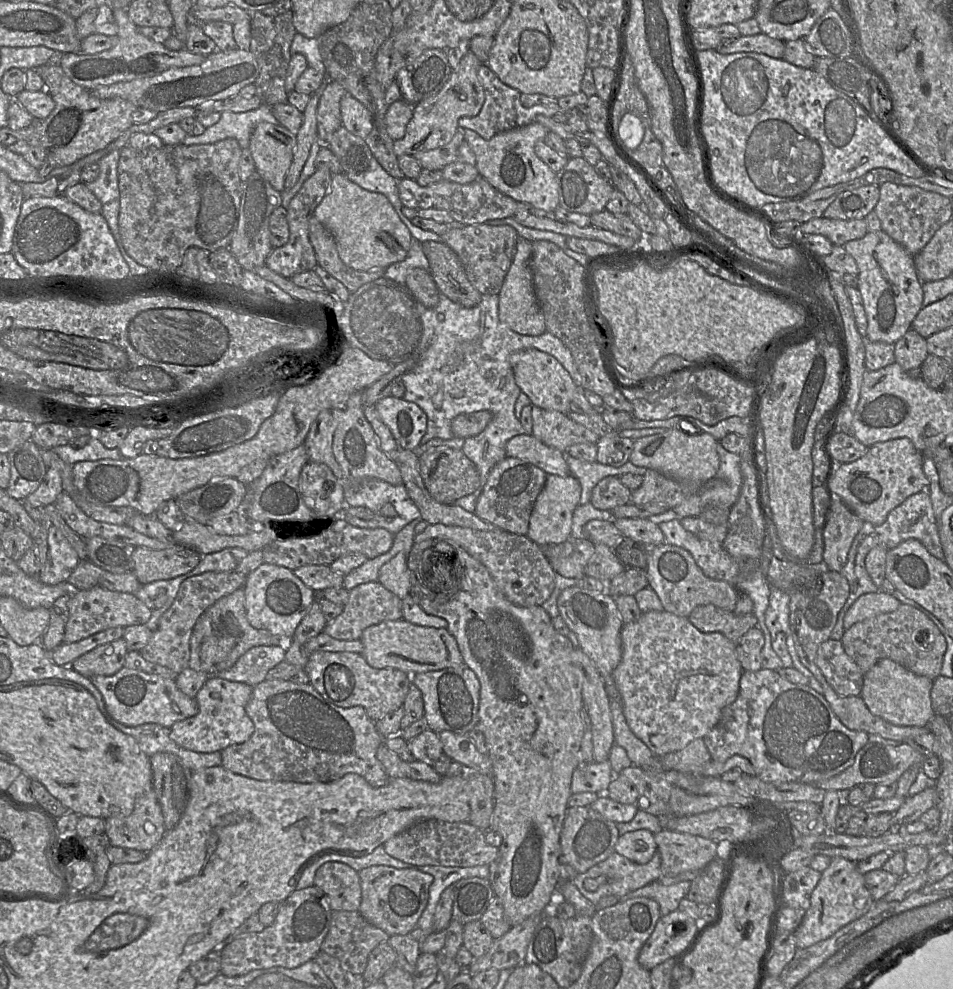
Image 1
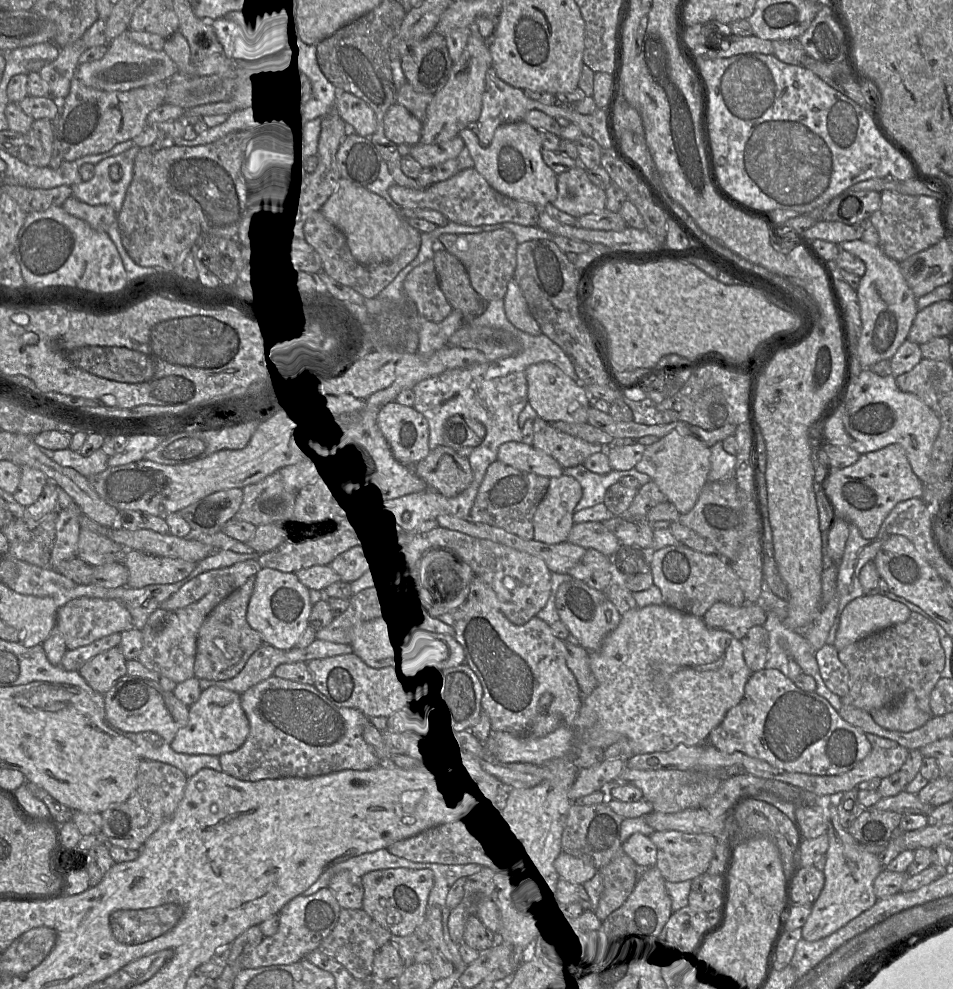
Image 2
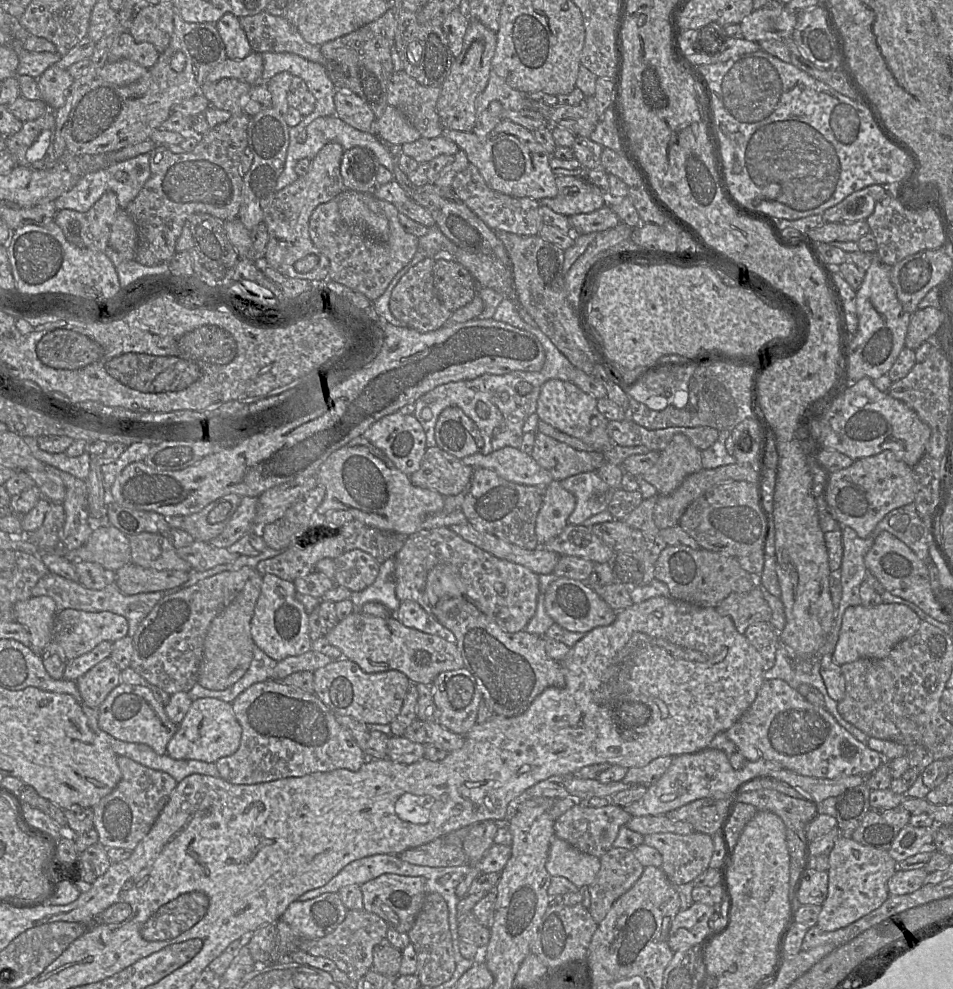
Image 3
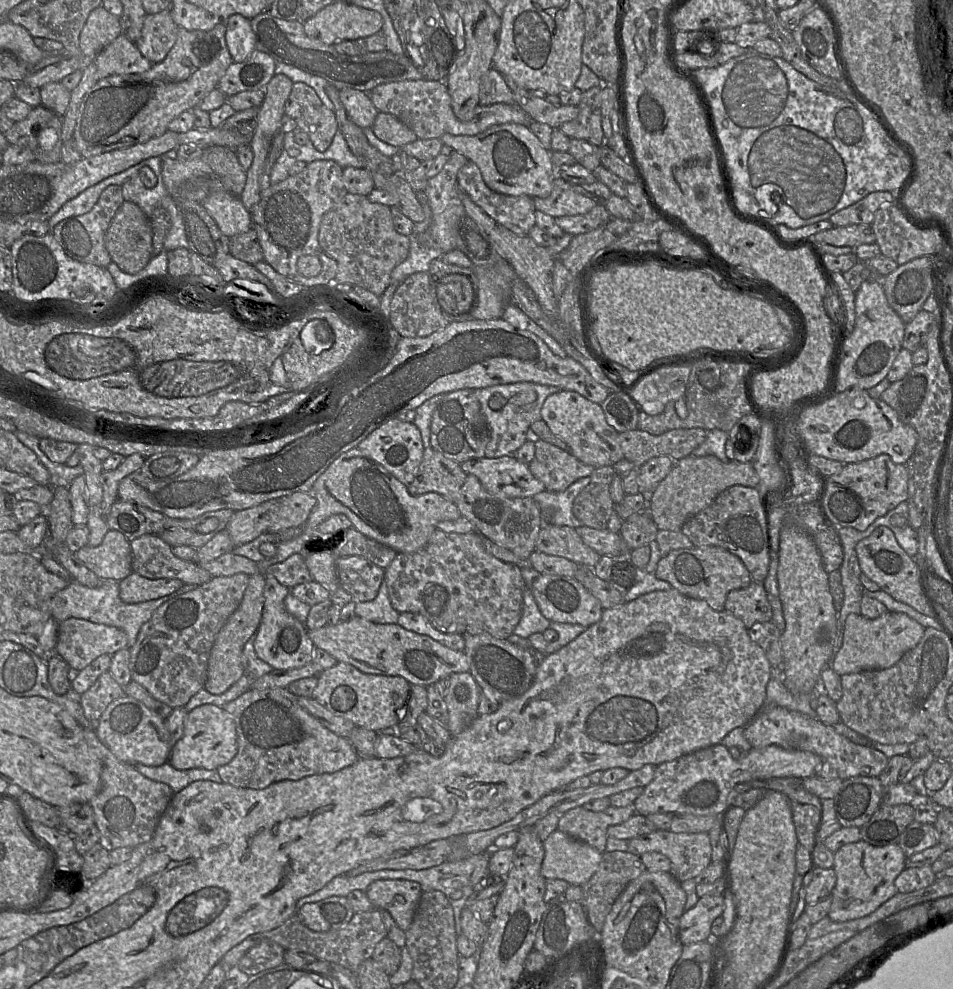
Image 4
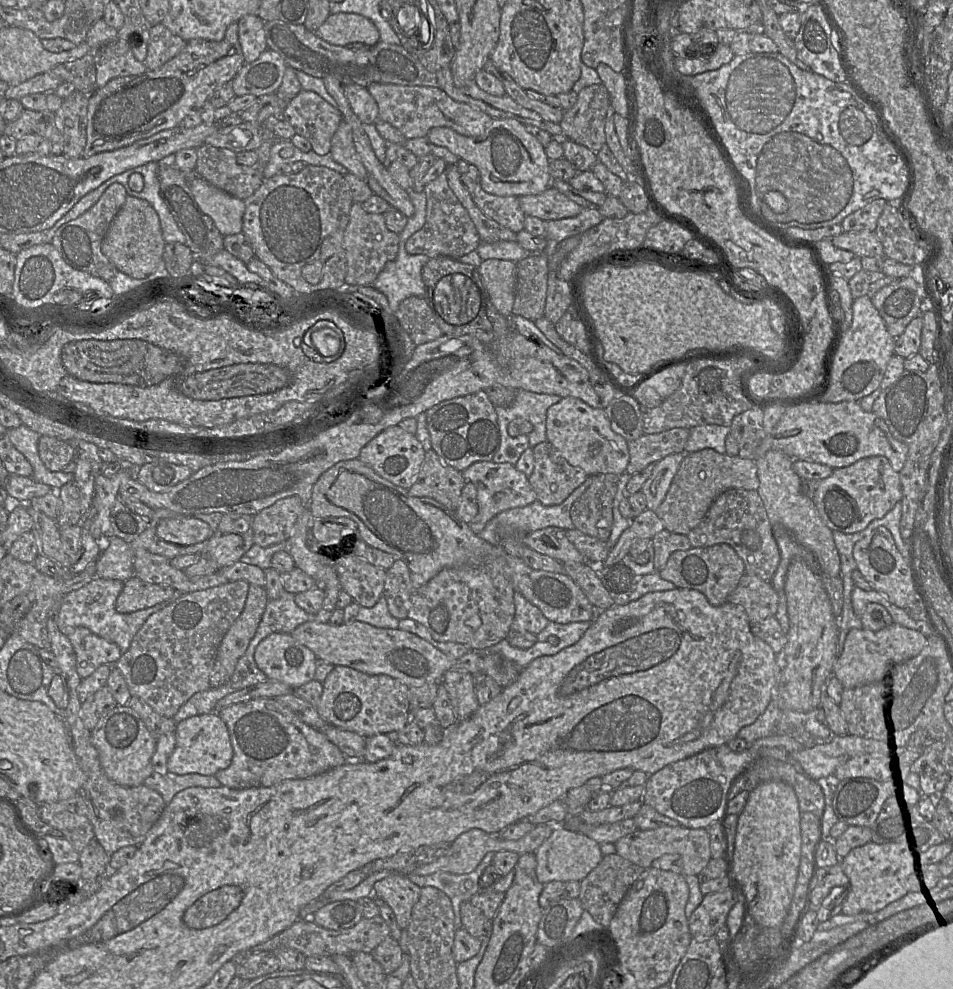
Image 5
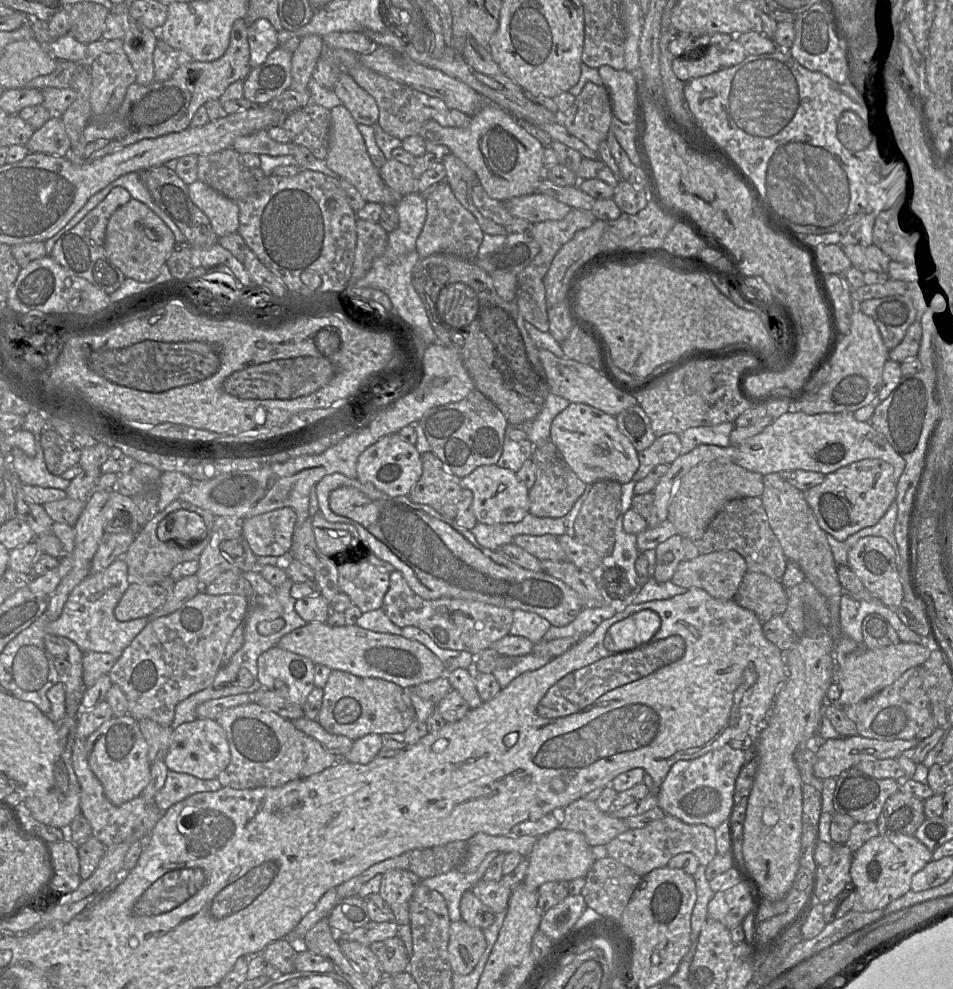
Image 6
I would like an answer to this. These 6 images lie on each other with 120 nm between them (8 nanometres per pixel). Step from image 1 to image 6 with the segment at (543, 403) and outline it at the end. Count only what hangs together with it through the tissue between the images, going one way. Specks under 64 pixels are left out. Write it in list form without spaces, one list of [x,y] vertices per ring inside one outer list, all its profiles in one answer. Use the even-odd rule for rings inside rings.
[[[570,403],[553,420],[550,441],[570,469],[587,485],[600,480],[625,484],[633,479],[639,468],[638,452],[619,430],[616,418],[582,403]]]

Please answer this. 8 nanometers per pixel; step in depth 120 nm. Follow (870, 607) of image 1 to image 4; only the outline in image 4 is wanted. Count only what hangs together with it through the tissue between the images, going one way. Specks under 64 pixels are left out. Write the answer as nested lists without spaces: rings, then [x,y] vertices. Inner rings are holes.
[[[887,611],[875,619],[865,618],[861,614],[849,614],[845,620],[842,645],[828,666],[840,676],[890,668],[919,643],[924,630],[921,624],[902,612]]]

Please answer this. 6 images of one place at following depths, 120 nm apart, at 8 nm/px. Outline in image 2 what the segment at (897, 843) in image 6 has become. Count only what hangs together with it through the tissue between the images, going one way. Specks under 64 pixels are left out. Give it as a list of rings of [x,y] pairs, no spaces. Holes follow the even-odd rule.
[[[831,795],[820,797],[824,802],[824,819],[827,823],[829,848],[826,853],[826,866],[823,870],[825,883],[817,900],[811,906],[811,914],[801,928],[802,938],[817,941],[831,935],[849,921],[870,909],[878,900],[874,881],[883,867],[877,854],[866,850],[839,821],[836,805],[829,804]]]

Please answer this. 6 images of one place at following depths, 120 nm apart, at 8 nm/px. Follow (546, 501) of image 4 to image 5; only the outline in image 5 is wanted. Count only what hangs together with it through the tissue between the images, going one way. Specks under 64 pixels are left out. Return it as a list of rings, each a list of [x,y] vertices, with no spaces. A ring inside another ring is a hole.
[[[588,477],[559,505],[544,506],[536,500],[527,506],[503,511],[492,518],[477,536],[494,546],[500,546],[500,526],[510,526],[523,534],[531,534],[548,527],[573,530],[575,526],[570,515],[572,505],[588,489],[591,482],[592,477]]]

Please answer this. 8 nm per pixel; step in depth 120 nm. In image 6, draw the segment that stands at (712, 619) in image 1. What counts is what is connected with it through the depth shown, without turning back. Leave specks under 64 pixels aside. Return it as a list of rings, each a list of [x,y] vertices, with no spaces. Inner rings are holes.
[[[749,571],[744,575],[733,601],[752,611],[762,624],[781,616],[788,606],[788,596],[781,581]]]

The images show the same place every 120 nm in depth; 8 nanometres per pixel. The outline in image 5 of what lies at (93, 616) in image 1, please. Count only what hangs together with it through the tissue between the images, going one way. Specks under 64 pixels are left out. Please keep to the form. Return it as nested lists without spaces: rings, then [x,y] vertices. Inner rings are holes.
[[[85,627],[75,628],[67,637],[76,655],[77,673],[81,679],[90,676],[101,665],[115,665],[122,656],[115,643],[95,635]]]

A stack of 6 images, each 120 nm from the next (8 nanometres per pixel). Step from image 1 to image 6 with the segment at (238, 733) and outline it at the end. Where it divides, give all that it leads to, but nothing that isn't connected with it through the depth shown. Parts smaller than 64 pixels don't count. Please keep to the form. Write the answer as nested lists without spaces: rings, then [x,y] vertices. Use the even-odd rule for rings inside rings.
[[[199,719],[180,724],[173,730],[164,762],[170,771],[211,780],[228,766],[231,753],[224,729],[214,719]]]

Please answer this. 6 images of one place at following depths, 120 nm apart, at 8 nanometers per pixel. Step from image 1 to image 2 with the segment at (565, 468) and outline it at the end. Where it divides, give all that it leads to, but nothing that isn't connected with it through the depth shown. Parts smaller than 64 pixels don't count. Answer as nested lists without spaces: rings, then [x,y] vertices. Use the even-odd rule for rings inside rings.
[[[505,442],[499,449],[497,460],[521,471],[548,478],[560,477],[564,468],[550,455],[523,442]]]

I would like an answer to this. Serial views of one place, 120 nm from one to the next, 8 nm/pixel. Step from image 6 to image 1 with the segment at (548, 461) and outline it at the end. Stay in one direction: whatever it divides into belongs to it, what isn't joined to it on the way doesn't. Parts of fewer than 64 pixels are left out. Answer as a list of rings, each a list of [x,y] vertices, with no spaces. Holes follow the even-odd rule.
[[[533,405],[532,418],[532,435],[561,452],[566,452],[573,444],[596,444],[600,438],[592,430],[570,419],[567,413]]]

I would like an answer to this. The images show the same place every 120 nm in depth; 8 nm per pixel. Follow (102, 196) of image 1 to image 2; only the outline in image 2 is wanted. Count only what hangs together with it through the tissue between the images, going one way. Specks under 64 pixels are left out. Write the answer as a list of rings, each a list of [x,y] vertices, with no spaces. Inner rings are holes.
[[[134,145],[116,156],[103,159],[95,164],[94,176],[89,181],[82,180],[80,183],[71,186],[72,196],[92,206],[110,205],[118,214],[122,208],[127,189],[133,178],[134,160],[139,150],[140,147]],[[113,164],[118,164],[123,171],[123,176],[119,181],[113,181],[109,176],[109,169]]]

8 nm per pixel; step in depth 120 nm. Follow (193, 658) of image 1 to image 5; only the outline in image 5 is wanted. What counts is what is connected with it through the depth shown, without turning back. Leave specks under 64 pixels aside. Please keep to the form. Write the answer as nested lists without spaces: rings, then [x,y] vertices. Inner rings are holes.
[[[250,584],[244,609],[223,637],[210,675],[210,687],[217,688],[232,677],[238,660],[254,637],[268,603],[265,587]]]

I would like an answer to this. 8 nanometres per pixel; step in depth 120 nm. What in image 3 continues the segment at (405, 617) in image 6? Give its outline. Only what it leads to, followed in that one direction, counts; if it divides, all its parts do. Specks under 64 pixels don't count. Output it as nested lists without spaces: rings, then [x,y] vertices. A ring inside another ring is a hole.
[[[437,527],[421,529],[408,536],[402,549],[395,555],[395,592],[399,601],[415,601],[429,614],[432,614],[433,610],[433,606],[428,602],[431,592],[439,597],[437,603],[440,600],[465,597],[503,630],[516,633],[525,629],[536,612],[540,581],[539,575],[527,567],[495,557],[464,540],[449,527]]]

